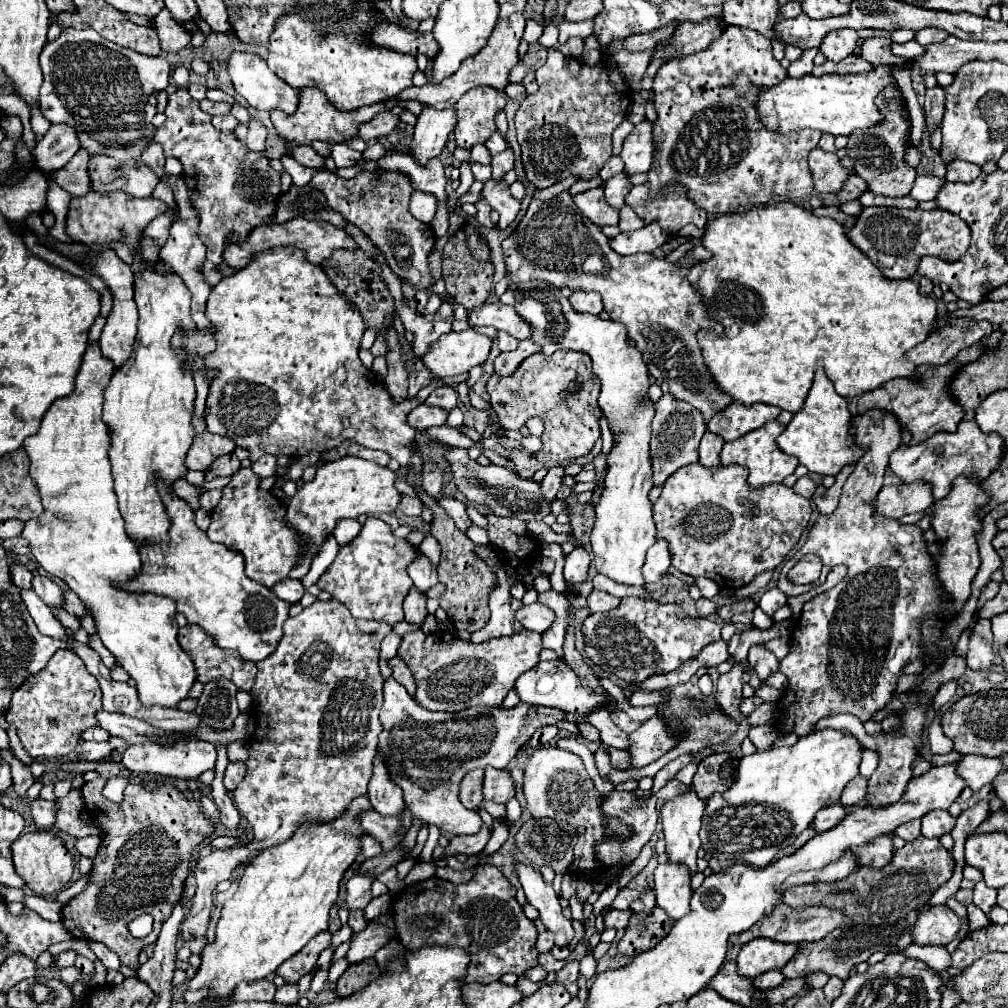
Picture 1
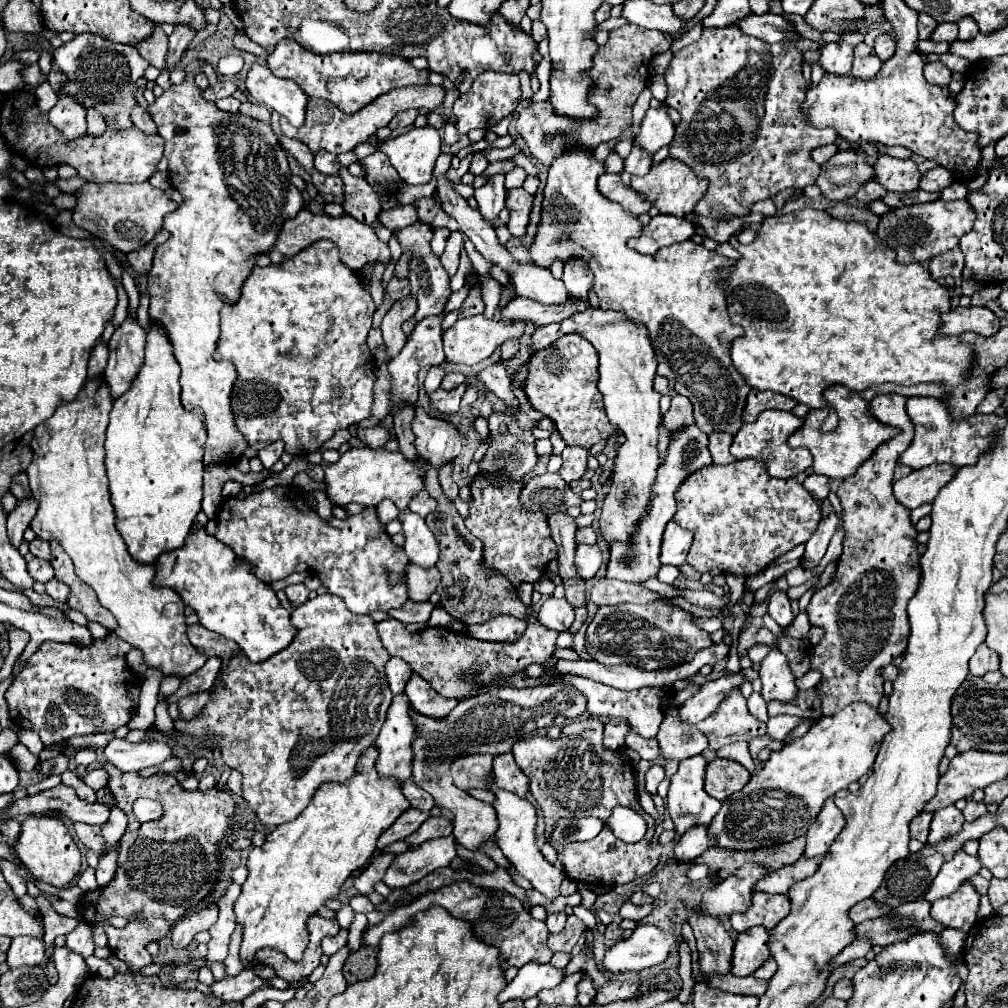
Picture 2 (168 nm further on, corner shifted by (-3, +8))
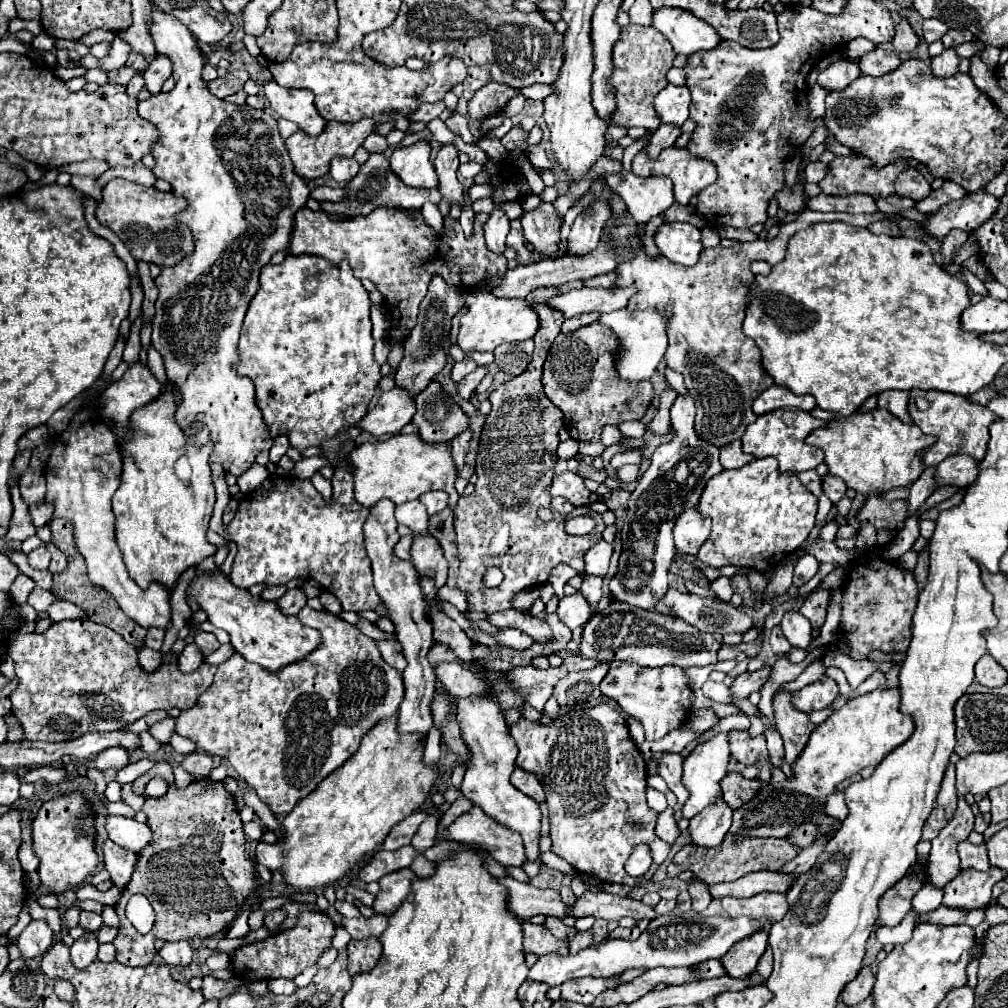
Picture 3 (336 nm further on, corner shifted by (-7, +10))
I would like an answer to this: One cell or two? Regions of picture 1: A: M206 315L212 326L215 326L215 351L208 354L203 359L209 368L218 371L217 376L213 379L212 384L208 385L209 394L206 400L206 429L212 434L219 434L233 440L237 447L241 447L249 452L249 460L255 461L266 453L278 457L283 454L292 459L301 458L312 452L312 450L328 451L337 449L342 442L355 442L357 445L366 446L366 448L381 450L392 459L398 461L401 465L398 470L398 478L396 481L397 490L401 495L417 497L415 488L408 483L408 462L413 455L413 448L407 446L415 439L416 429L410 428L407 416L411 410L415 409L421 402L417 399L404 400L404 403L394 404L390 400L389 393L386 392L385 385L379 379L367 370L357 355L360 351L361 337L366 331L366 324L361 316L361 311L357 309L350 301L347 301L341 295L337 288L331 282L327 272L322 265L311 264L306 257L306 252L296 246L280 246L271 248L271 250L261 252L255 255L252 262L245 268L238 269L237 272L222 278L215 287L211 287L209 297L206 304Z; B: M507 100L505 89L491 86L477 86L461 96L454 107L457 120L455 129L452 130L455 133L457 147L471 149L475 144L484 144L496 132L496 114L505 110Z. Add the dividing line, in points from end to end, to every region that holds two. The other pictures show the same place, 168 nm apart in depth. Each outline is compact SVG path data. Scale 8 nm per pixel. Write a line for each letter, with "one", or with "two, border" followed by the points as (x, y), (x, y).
A: one
B: one

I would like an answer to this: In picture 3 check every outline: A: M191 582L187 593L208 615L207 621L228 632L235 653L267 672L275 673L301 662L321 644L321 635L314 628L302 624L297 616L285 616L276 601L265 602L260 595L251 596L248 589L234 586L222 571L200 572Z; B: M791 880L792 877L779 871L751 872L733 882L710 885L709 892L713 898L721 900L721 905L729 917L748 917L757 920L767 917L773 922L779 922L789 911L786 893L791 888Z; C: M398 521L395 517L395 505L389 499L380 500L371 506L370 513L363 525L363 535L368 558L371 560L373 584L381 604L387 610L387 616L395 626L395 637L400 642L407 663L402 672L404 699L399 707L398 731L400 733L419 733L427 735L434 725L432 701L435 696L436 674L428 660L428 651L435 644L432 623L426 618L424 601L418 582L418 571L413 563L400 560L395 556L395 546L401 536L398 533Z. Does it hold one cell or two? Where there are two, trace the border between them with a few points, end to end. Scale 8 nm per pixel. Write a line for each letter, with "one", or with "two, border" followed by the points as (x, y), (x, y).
A: one
B: two, border (785, 893), (761, 891), (750, 897), (724, 896), (720, 899)
C: one

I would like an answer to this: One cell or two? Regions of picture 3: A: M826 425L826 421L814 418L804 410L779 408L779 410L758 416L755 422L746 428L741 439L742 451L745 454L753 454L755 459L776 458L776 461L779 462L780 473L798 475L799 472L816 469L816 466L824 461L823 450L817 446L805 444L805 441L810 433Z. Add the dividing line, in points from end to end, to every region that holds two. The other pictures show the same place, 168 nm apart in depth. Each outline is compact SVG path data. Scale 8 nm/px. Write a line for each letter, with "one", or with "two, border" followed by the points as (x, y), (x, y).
A: one

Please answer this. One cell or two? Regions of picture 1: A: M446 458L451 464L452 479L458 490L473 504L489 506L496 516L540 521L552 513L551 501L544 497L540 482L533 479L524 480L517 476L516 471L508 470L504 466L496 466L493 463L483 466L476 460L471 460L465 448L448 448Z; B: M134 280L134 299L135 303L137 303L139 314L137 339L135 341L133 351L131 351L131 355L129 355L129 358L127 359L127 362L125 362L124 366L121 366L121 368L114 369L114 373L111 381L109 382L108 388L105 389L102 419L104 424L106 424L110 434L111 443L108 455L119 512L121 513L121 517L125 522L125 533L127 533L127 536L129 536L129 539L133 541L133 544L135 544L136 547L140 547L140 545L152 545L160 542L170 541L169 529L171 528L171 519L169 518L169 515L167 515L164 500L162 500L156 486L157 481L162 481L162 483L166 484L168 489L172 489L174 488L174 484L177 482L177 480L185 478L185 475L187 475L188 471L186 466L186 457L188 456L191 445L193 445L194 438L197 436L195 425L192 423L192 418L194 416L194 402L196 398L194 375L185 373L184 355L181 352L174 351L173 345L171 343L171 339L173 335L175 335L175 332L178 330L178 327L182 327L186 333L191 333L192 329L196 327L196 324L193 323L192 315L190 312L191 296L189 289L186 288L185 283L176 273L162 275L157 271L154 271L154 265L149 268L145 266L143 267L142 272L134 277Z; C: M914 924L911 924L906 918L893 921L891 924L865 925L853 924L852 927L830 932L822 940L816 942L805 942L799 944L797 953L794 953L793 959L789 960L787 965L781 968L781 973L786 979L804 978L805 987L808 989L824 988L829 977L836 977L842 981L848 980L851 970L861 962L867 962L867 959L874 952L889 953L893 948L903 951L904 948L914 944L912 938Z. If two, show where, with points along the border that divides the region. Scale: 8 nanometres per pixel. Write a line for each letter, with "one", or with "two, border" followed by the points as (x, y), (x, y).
A: one
B: one
C: two, border (829, 976), (824, 971), (812, 971), (803, 977)

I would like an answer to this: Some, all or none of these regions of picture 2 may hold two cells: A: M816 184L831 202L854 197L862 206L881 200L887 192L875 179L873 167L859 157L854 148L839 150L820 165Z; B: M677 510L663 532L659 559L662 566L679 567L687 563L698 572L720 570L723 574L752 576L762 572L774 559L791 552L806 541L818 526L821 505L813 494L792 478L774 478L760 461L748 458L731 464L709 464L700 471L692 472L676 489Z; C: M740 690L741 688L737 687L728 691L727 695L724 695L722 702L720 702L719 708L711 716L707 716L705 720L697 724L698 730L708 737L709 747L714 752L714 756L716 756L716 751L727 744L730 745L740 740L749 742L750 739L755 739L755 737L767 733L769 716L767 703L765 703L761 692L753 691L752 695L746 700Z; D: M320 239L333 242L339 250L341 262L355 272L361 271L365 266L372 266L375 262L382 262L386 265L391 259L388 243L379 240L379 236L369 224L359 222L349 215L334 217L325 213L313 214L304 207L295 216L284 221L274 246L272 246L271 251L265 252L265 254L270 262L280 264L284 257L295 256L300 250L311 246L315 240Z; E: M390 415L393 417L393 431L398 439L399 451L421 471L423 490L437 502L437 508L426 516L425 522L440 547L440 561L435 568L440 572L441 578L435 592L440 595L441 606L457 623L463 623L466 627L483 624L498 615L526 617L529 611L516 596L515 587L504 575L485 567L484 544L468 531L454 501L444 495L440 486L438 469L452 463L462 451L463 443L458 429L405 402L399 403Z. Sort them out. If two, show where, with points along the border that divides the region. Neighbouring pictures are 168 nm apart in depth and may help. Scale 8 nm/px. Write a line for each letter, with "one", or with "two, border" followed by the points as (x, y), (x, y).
A: two, border (874, 179), (869, 179), (865, 182), (853, 196)
B: two, border (672, 521), (687, 528), (693, 535), (684, 560), (685, 562)
C: two, border (747, 700), (747, 709), (766, 722)
D: one
E: two, border (415, 409), (411, 421), (415, 449), (423, 460), (427, 460), (437, 469)

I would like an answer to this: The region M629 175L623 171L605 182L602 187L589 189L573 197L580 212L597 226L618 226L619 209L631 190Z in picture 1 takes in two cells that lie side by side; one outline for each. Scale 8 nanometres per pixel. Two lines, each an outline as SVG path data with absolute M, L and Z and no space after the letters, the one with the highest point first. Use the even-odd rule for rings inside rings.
M623 171L613 176L602 185L606 201L613 208L622 208L625 203L625 197L629 195L631 190L631 182L629 175Z
M603 187L589 189L573 197L580 212L587 216L597 226L618 226L619 209L613 208L606 201Z

